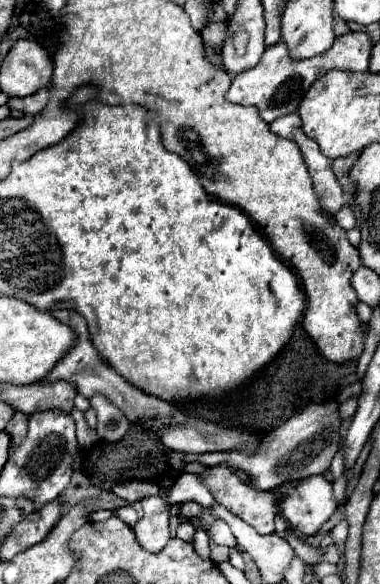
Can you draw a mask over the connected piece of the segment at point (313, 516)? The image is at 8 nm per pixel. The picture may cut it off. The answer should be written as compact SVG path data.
M322 475L302 479L280 499L282 515L302 535L314 535L320 525L334 513L336 505L338 503L332 493L332 483Z

